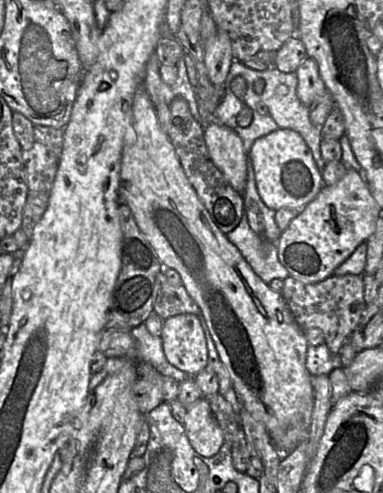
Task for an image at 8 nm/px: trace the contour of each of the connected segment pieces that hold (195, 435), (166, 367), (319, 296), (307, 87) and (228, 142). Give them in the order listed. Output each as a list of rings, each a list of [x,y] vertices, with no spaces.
[[[201,397],[186,409],[183,426],[191,446],[204,457],[216,455],[224,439],[209,403]]]
[[[145,323],[136,326],[130,332],[136,341],[136,354],[141,362],[151,364],[163,376],[179,382],[193,377],[169,363],[163,351],[161,338],[150,333]]]
[[[333,274],[329,278],[317,283],[304,283],[289,275],[284,280],[281,293],[299,326],[305,331],[311,328],[320,329],[324,334],[324,343],[333,354],[339,353],[343,344],[349,340],[366,307],[363,276],[361,275],[345,274],[338,276]]]
[[[307,56],[295,73],[298,79],[296,93],[304,105],[310,107],[317,98],[328,92],[320,77],[318,65],[311,57]]]
[[[211,122],[204,127],[204,139],[215,166],[243,194],[247,186],[247,155],[239,135],[223,124]]]

